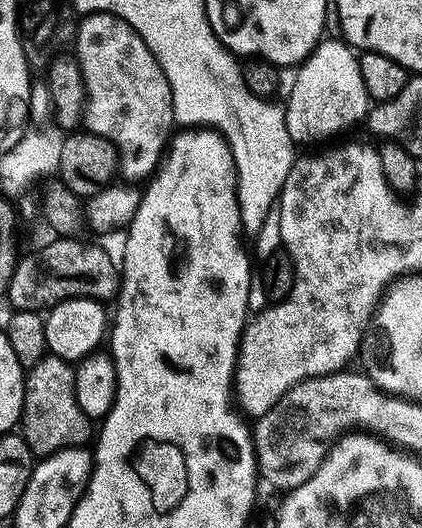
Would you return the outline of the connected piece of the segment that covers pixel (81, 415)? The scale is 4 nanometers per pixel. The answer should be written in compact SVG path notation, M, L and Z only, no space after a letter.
M49 353L28 367L20 420L20 434L35 456L45 457L69 447L86 447L92 439L92 421L76 401L74 367Z

